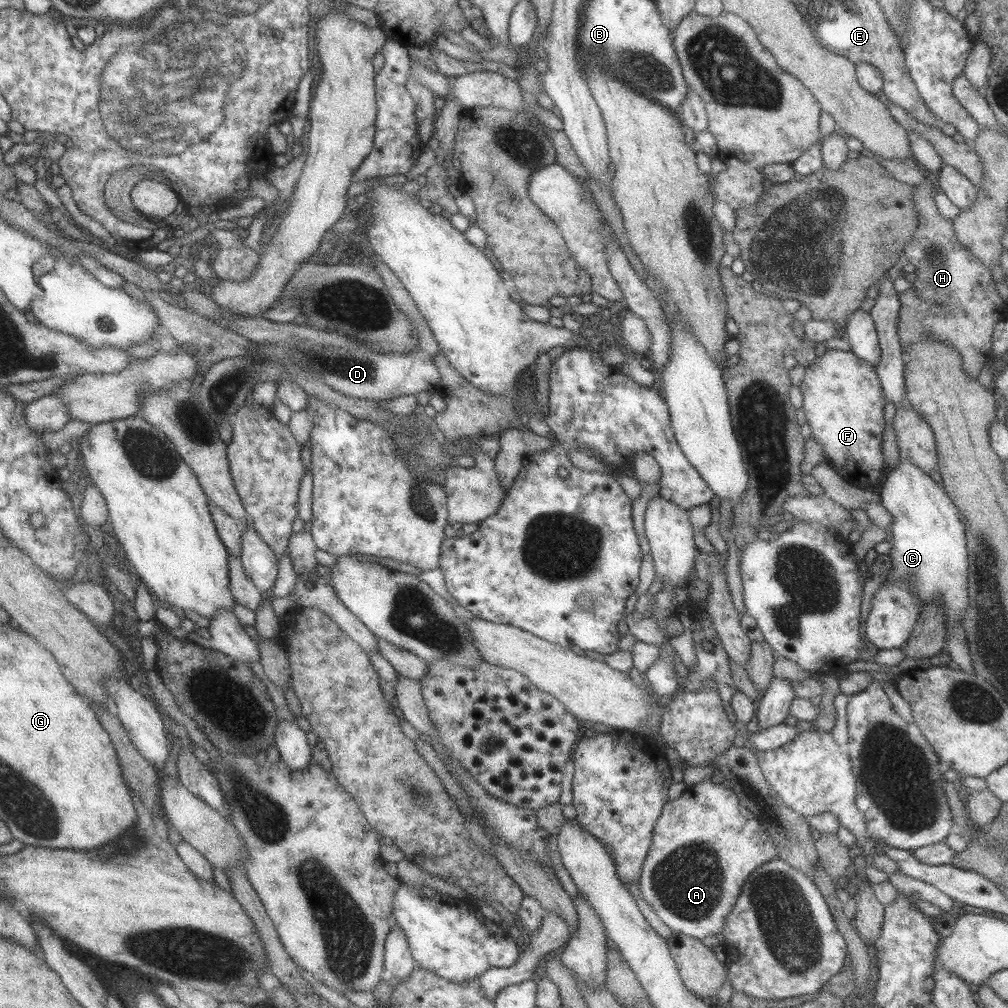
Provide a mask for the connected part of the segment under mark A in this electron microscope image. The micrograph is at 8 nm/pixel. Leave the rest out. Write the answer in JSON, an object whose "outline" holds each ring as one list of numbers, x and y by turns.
{"outline":[[705,779,686,785,677,798,665,802,661,815,653,826,651,846,641,866,638,888,645,902,671,931,696,939,712,935,719,937,725,916,731,912,747,876,757,866,773,858,777,859,775,843,749,810,739,805,735,793,730,788]]}

